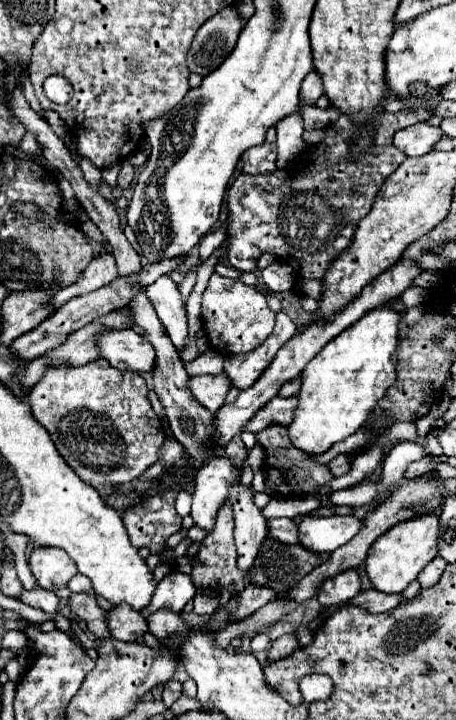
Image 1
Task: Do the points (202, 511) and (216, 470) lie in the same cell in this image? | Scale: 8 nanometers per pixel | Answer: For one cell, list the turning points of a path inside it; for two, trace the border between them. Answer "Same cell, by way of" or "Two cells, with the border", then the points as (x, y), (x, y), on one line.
Same cell, by way of (206, 511)

